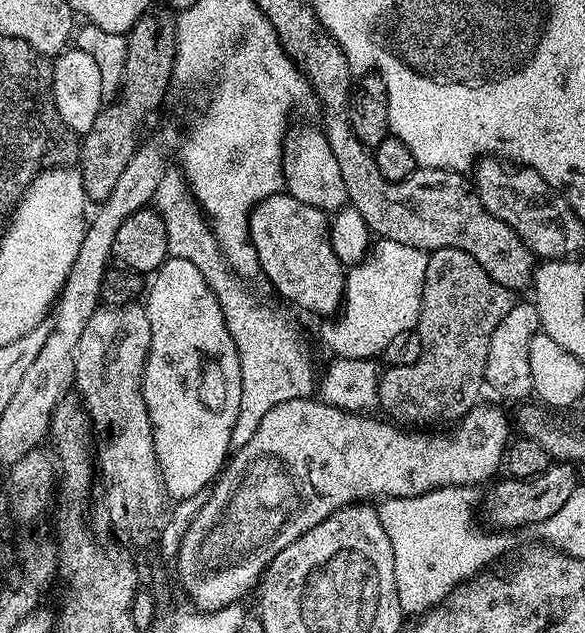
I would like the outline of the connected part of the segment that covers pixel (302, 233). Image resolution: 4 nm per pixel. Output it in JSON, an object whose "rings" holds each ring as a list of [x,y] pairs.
{"rings":[[[288,194],[269,196],[260,200],[249,213],[249,239],[253,242],[264,279],[269,279],[277,287],[277,292],[283,299],[314,312],[320,318],[332,317],[342,307],[347,268],[329,241],[329,220],[326,213],[320,212],[315,206],[307,206],[307,202],[299,202],[299,198]]]}

